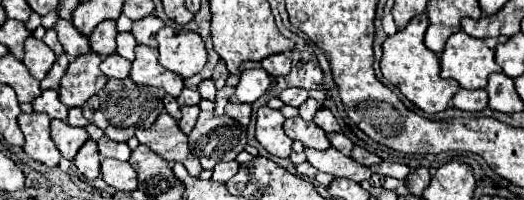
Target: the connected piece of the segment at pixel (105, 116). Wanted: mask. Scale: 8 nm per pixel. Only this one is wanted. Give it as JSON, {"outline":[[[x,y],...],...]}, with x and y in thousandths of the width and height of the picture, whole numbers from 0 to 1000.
{"outline":[[[244,385],[206,395],[198,445],[164,505],[156,565],[172,615],[187,625],[202,685],[218,705],[244,705],[248,685],[256,685],[260,645],[286,635],[302,595],[302,575],[313,555],[309,485],[313,465],[305,445],[279,445],[271,425],[256,425],[256,405],[248,405]]]}

